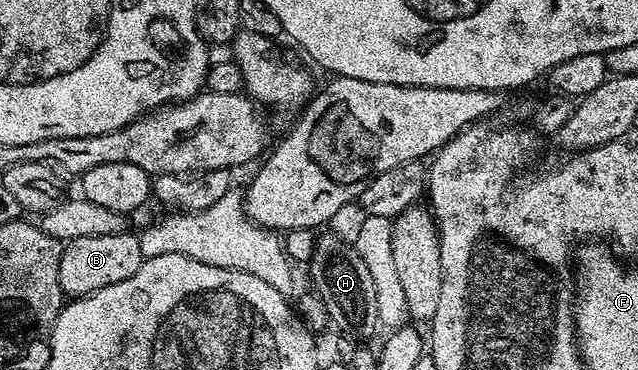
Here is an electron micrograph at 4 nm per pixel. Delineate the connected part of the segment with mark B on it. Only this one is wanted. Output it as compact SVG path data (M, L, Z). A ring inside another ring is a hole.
M125 232L114 236L82 236L67 243L58 264L58 280L69 299L86 298L102 288L110 288L138 272L145 258L139 237Z

